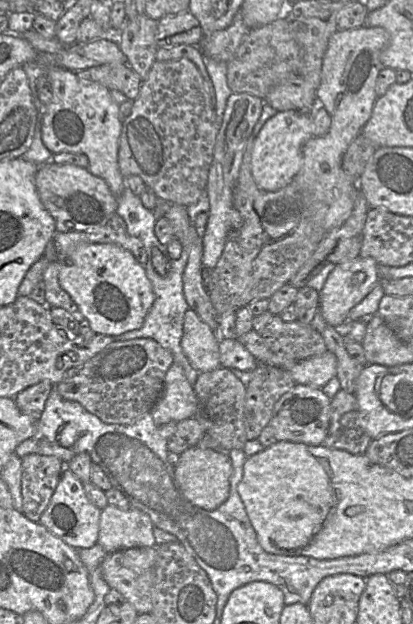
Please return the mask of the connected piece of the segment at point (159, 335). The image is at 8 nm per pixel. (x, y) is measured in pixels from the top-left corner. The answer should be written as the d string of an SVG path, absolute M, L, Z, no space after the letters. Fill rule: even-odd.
M182 248L179 259L167 261L170 270L165 277L159 276L153 266L145 268L147 278L149 279L155 300L150 308L141 328L126 332L119 336L113 336L115 341L127 341L138 338L150 338L159 343L162 347L169 350L173 355L174 363L180 365L185 373L188 382L193 386L197 380L199 372L192 367L185 356L181 347L181 338L183 335L184 314L189 309L183 291L183 273L188 261L187 250Z

